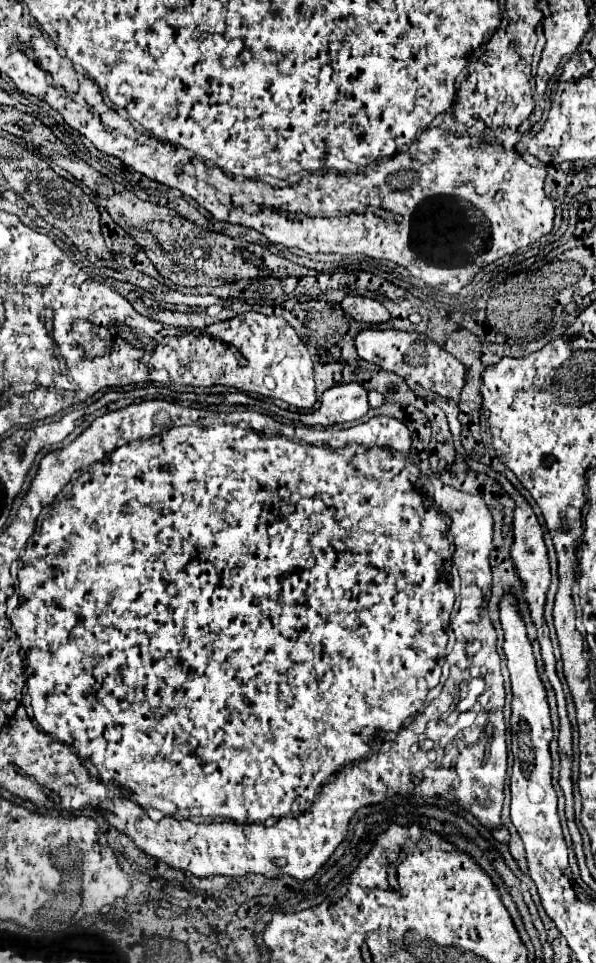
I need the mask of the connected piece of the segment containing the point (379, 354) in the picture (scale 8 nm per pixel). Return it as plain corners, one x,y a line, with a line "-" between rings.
363,330
355,338
355,346
357,346
359,358
363,358
365,362
377,364
379,368
383,368
387,372
395,372
409,384
409,388
415,388
415,384
417,384
423,388
423,392
429,392
429,398
447,414
455,446
461,446
461,442
459,442
461,424
457,420
457,414
459,414
457,402
459,402
459,392
463,388
465,366
455,356
451,356
445,350
441,350
439,346
435,346
423,334
397,332
397,330

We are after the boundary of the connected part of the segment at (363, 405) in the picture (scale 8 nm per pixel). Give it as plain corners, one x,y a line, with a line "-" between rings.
339,384
323,392
323,400
318,409
321,414
329,419
329,425
359,420
367,414
367,390
357,384

